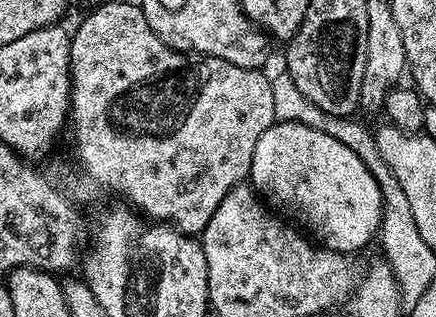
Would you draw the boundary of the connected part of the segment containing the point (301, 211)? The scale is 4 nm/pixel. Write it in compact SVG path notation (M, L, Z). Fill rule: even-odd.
M277 122L267 128L263 136L259 136L259 144L255 144L255 156L251 160L249 178L253 189L270 207L278 206L273 208L286 210L290 214L288 217L302 231L312 235L327 250L349 256L352 255L352 250L361 250L373 237L378 237L382 207L379 184L375 176L367 172L367 164L363 164L363 160L359 160L359 156L355 156L355 152L351 152L347 144L335 140L335 136L307 128L302 122Z

